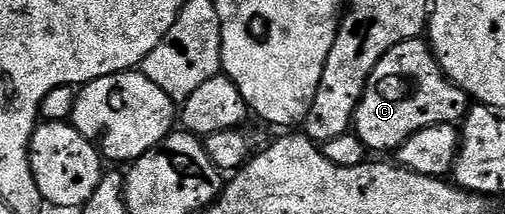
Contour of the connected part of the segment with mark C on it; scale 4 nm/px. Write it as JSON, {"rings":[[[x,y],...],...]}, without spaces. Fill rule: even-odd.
{"rings":[[[425,39],[405,40],[372,70],[354,111],[353,131],[371,153],[397,150],[412,134],[437,124],[457,125],[472,107],[466,91],[442,73],[442,67]]]}

